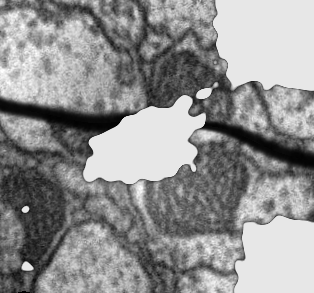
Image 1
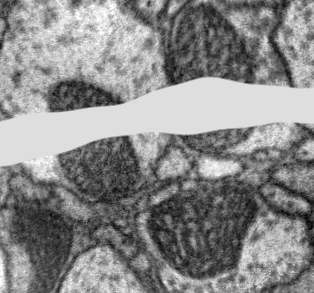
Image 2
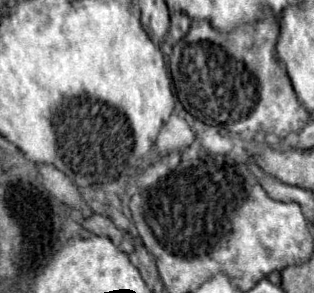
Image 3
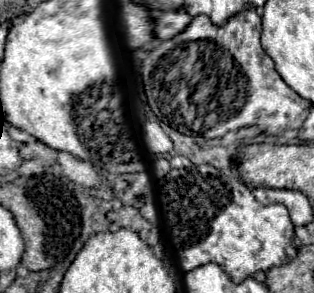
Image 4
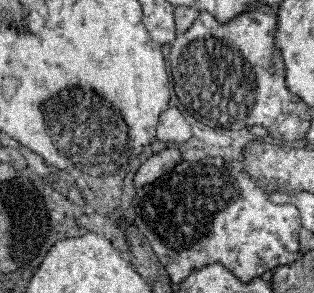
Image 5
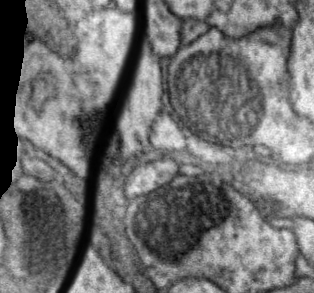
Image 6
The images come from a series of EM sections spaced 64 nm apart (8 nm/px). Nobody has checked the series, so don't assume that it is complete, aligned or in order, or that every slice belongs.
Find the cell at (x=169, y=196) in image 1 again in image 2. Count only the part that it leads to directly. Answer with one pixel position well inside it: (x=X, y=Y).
(x=212, y=243)

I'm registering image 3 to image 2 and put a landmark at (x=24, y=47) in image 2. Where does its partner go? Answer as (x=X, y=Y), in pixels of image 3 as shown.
(x=21, y=61)

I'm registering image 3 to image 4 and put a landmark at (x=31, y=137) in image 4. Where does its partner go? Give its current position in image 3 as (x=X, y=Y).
(x=12, y=144)

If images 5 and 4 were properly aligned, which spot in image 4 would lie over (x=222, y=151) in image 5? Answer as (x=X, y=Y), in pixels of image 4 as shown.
(x=204, y=158)

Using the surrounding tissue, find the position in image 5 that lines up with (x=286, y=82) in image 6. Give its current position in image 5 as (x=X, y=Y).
(x=276, y=58)

